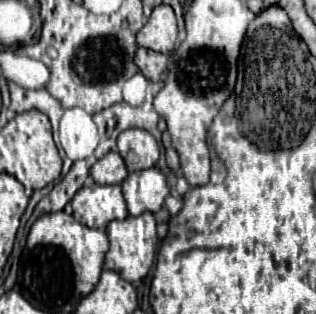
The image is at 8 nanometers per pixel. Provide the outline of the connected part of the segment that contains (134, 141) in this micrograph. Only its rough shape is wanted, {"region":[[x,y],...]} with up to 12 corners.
{"region":[[144,129],[118,135],[128,171],[154,167],[158,141]]}

